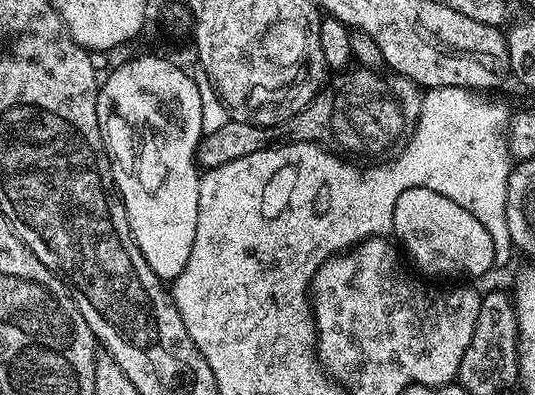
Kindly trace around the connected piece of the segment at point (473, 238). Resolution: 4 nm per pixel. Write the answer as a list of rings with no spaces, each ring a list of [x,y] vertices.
[[[411,188],[398,194],[392,231],[395,239],[400,239],[399,247],[406,256],[408,251],[409,258],[425,272],[425,277],[445,276],[448,282],[476,282],[472,280],[486,275],[496,264],[496,247],[486,226],[470,210],[462,210],[446,194],[438,194],[438,190]]]

